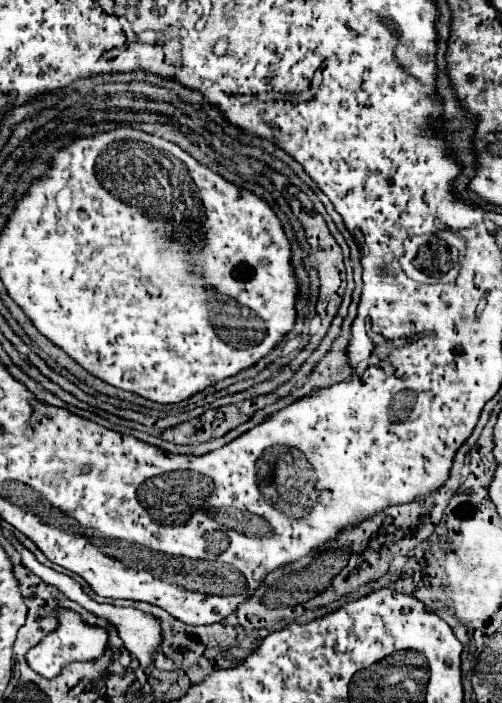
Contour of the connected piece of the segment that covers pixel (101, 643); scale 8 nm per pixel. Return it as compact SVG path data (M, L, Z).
M58 607L56 609L56 617L58 617L58 627L46 635L36 647L32 647L26 655L28 665L42 677L52 679L56 677L64 665L74 663L74 661L92 661L104 655L104 649L108 645L108 631L104 627L94 627L90 623L86 623L76 611L72 609L64 609Z

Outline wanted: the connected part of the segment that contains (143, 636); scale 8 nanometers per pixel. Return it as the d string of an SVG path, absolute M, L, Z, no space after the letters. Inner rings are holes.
M114 605L110 623L118 627L126 649L140 661L142 667L154 663L156 647L162 643L162 627L154 615L148 615L134 607Z

